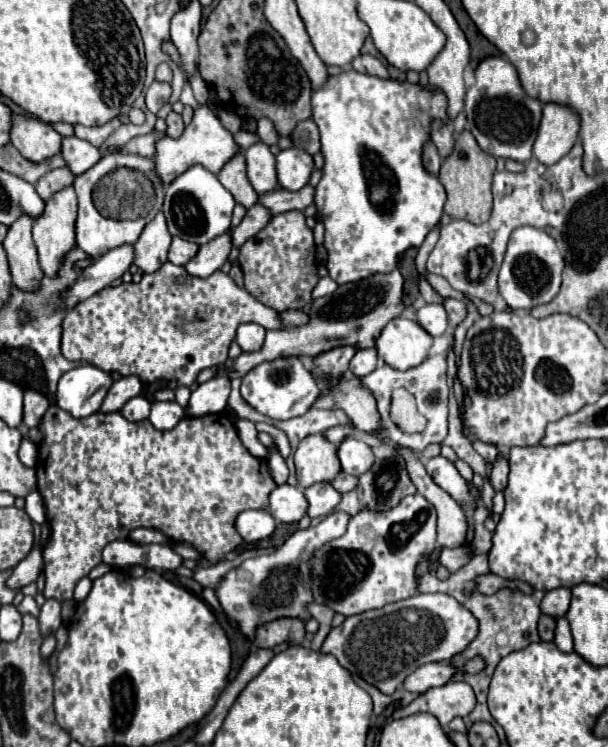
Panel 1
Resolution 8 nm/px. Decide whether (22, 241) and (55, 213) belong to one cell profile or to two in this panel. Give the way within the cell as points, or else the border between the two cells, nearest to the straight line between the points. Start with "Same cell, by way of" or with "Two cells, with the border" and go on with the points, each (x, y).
Two cells, with the border (34, 220), (32, 234), (34, 244), (36, 245), (38, 251), (39, 263), (45, 275)

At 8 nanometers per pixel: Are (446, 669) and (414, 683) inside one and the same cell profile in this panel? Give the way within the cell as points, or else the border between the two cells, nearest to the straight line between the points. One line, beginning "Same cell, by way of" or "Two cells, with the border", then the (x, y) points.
Same cell, by way of (429, 670)

